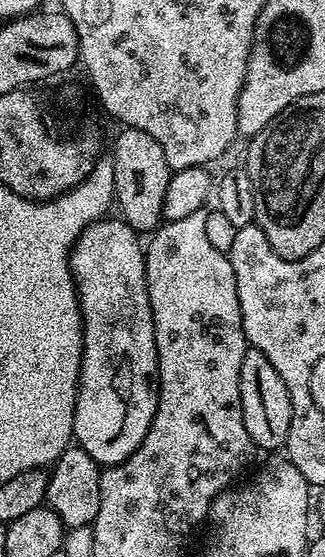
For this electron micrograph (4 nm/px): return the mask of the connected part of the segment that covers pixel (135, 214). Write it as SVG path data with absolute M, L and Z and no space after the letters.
M127 128L119 132L121 134L117 136L110 151L116 189L114 202L119 217L130 224L130 228L148 236L161 225L162 200L166 200L166 184L170 184L170 176L174 171L168 167L166 152L162 152L162 144L158 144L154 136L146 136L146 132Z

